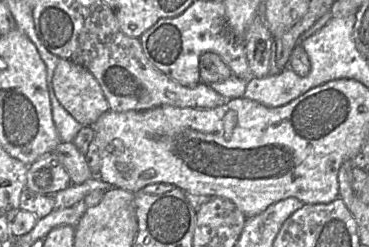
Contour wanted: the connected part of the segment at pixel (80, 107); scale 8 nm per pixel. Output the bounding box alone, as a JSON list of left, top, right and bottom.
[53,59,109,127]

